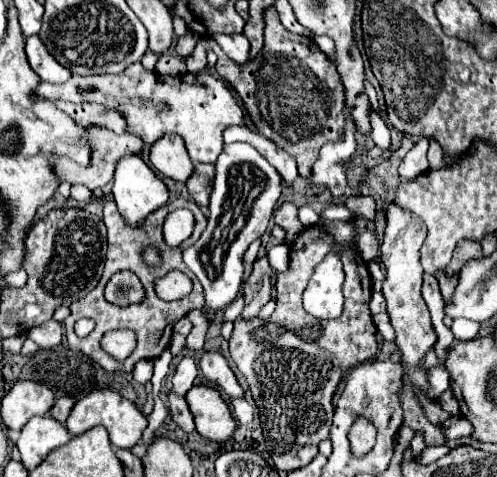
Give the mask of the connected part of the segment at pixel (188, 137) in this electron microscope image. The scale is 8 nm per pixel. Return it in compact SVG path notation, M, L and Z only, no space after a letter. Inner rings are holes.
M140 62L128 66L120 74L98 74L98 76L78 76L72 74L68 82L48 84L40 82L38 92L50 102L96 102L106 108L120 112L126 118L128 132L142 138L148 146L160 140L164 134L178 134L188 154L194 162L216 162L224 148L222 132L228 126L244 126L244 112L236 104L230 88L206 72L180 74L180 76L160 76L146 70Z

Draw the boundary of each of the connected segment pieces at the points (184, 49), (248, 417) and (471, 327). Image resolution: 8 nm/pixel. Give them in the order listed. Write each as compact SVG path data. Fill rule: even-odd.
M188 32L186 36L182 36L182 38L178 38L178 44L176 44L176 52L178 52L178 56L190 56L192 54L192 50L194 50L194 46L196 46L196 42L198 42L198 34L192 34L192 32Z
M234 398L232 404L234 404L234 414L236 414L236 418L238 418L240 424L248 424L248 422L252 422L254 408L248 404L248 400L244 400L244 398L238 398L238 400L236 400L236 398Z
M456 318L452 324L452 332L458 340L472 340L478 336L480 330L480 322L474 320L464 320L464 318Z

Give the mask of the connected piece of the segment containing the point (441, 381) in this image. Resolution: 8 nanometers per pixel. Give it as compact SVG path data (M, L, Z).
M446 366L430 368L428 370L428 380L430 380L430 390L428 390L430 400L436 400L444 390L450 388L450 372L446 370Z

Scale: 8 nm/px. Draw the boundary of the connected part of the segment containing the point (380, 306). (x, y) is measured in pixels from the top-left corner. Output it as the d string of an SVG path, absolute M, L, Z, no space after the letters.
M373 291L369 302L369 309L372 315L386 312L386 300L382 296L382 292Z

